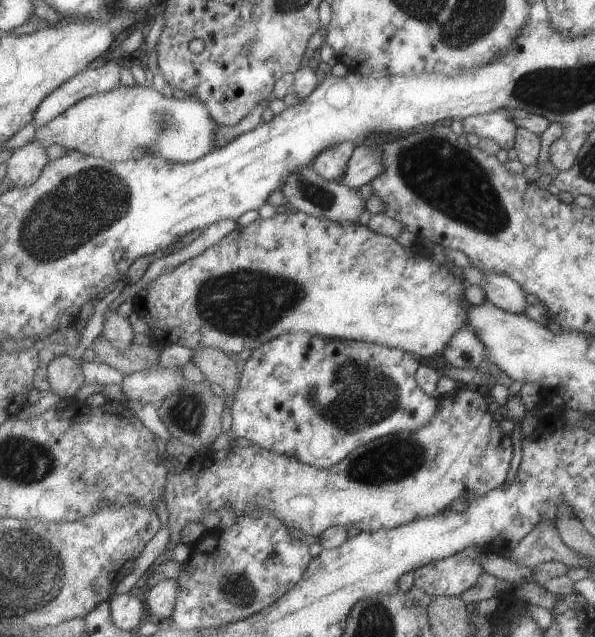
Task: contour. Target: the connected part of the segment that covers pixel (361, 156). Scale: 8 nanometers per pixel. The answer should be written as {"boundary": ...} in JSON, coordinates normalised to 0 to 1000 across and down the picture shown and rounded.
{"boundary":[[[607,228],[592,245],[575,284],[598,297],[624,289],[647,267],[647,246],[629,231]]]}

